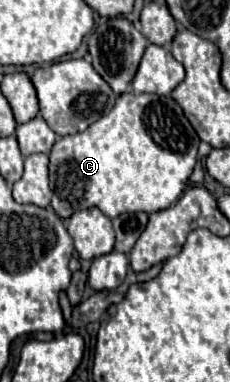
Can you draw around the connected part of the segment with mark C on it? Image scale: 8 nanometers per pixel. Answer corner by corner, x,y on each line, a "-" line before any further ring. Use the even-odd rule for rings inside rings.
121,94
113,110
93,122
87,130
63,136
49,152
49,182
53,190
51,206
55,214
67,220
75,210
97,206
109,218
125,212
159,212
171,206
181,194
197,162
199,136
183,116
181,106
171,96
157,94

